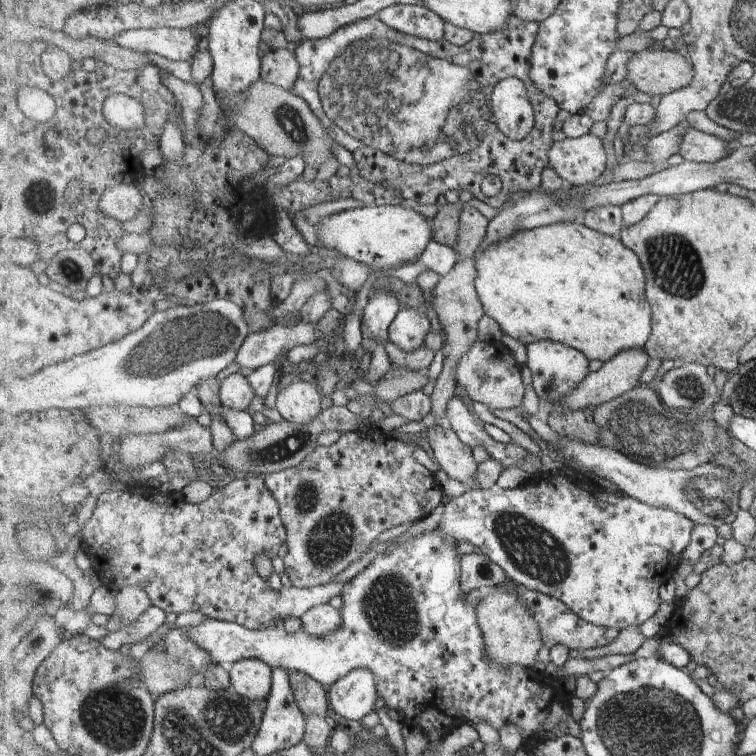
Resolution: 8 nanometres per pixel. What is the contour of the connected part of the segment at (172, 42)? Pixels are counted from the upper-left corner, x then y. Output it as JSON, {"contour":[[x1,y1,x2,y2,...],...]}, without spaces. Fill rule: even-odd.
{"contour":[[175,24,161,29,132,29,118,35,115,38,115,42,119,46,125,46,125,48,129,48,129,50,133,50,134,52,154,53,175,61,184,60,191,62,191,58,199,50,198,41,193,36,193,32,187,29,180,29]]}

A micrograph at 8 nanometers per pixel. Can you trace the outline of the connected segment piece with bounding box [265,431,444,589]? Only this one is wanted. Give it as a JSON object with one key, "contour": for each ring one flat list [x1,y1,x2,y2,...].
{"contour":[[369,431,348,432,331,446,319,446,298,466,265,476,267,487,281,504,288,546,284,567,293,586,311,589,331,583,337,574,365,555,383,532,440,512,439,504,444,494,441,484,429,472,429,468,415,460,417,446,416,442,403,442,390,436,385,437,383,446,377,446,370,439]]}

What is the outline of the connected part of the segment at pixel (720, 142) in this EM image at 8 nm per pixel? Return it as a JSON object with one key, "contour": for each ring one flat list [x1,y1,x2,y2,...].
{"contour":[[691,128,684,137,680,155,684,161,715,163,729,154,729,144,719,136]]}

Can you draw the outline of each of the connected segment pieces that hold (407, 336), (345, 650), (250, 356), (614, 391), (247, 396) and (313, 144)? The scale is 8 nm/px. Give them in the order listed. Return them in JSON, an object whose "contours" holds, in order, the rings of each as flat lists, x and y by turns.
{"contours":[[[402,309,391,324,389,341,407,352,424,344,430,332,431,324,423,310]],[[435,528,433,531,427,532,418,538,404,541,401,545,394,545,387,553,379,556,376,560,373,560,373,563,368,568,365,568,365,570,356,574,345,584,343,594,341,595,342,608,340,610,341,616,343,616,343,624,341,624,341,628,339,628,338,632,332,633,329,637,318,638,309,636,302,629,299,629,294,634,287,634,287,632,285,632,285,628,282,626,283,621,275,627,269,627,268,629,249,629,234,622,207,619,198,625,185,627,183,630,187,630,192,637,192,640,203,651,206,651,210,655,210,658,219,665,231,667,242,659,255,658,265,661,266,664,270,665,272,668,282,667,289,672,302,671,303,673,308,673,312,678,321,682,321,685,325,688,333,687,337,680,343,679,353,670,369,668,376,675,378,680,378,692,380,698,385,700,386,706,399,713,400,719,404,725,411,727,419,726,420,728,423,728,431,742,443,740,444,737,449,735,451,732,454,732,463,724,471,723,475,726,478,722,486,722,486,724,489,724,493,729,498,731,509,722,517,724,522,729,526,739,531,738,531,736,535,736,535,734,546,739,555,739,557,737,564,736,565,734,569,734,566,724,569,718,571,718,569,708,565,708,565,704,561,704,561,702,553,702,549,706,549,712,547,711,547,693,550,688,550,682,553,678,538,676,533,670,525,669,524,667,501,667,500,665,493,663,488,658,488,655,484,650,482,630,478,624,476,610,477,605,469,605,466,602,467,595,465,595,460,588,463,555,457,552,456,546,457,542,449,539,448,537,443,537,442,533,438,532,438,528]],[[301,320,295,327,276,324,267,331,251,333,238,353,236,362,244,370,253,372,275,362,283,352,299,345,315,343,322,337,323,332,316,323]],[[646,348,621,352,612,360,607,361,599,370,590,373,576,387,573,393,569,393,559,402,564,402,564,406,571,411,587,409,588,407,597,408,604,403,610,402,641,385,639,378,643,374,643,370,647,368,650,358,651,356,646,352]],[[243,373,225,378,220,384,219,394,222,405,233,411,247,411,253,398,256,398,247,375]],[[258,81,248,90,248,100,243,107,230,110,228,114,223,111,223,115,251,139,268,148,270,153,283,156,286,160,303,156,306,164,316,165,318,170,325,160,334,157,331,143,335,140,320,124,310,105,301,96,278,85]]]}

